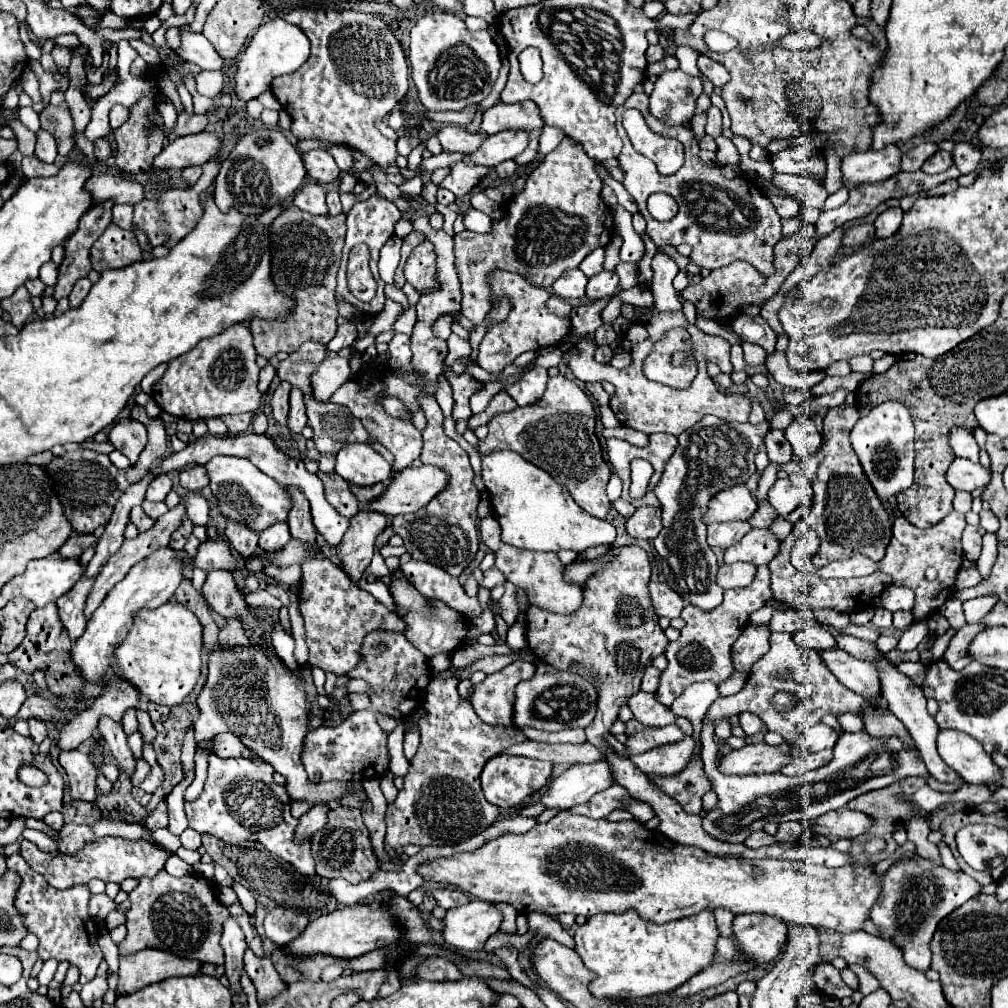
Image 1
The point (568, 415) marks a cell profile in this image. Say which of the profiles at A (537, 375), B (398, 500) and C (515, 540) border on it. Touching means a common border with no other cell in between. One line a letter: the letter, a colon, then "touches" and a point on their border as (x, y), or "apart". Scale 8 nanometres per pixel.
A: touches (539, 399)
B: apart
C: touches (552, 477)

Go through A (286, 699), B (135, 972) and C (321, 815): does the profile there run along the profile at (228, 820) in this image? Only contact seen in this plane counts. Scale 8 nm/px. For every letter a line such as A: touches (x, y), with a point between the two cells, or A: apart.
A: touches (287, 793)
B: apart
C: touches (294, 834)

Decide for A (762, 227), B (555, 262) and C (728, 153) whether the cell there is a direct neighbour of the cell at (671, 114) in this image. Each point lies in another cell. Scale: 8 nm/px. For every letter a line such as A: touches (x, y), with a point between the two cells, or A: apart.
A: touches (660, 118)
B: apart
C: apart

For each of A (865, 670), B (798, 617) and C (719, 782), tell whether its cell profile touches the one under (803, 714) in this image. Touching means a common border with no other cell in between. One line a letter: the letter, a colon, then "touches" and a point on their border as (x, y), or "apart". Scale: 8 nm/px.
A: touches (840, 680)
B: touches (783, 631)
C: touches (888, 735)

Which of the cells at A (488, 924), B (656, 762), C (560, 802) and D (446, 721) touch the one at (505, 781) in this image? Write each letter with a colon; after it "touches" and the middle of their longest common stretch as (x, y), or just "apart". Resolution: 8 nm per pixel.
A: apart
B: apart
C: touches (544, 788)
D: touches (481, 785)

